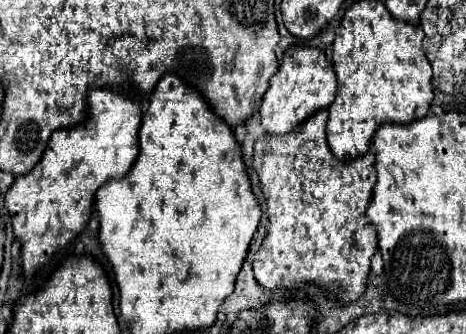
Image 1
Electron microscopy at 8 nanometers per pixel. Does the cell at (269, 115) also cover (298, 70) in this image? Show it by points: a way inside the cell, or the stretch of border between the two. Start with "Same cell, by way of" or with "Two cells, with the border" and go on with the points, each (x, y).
Same cell, by way of (267, 105), (281, 93)

